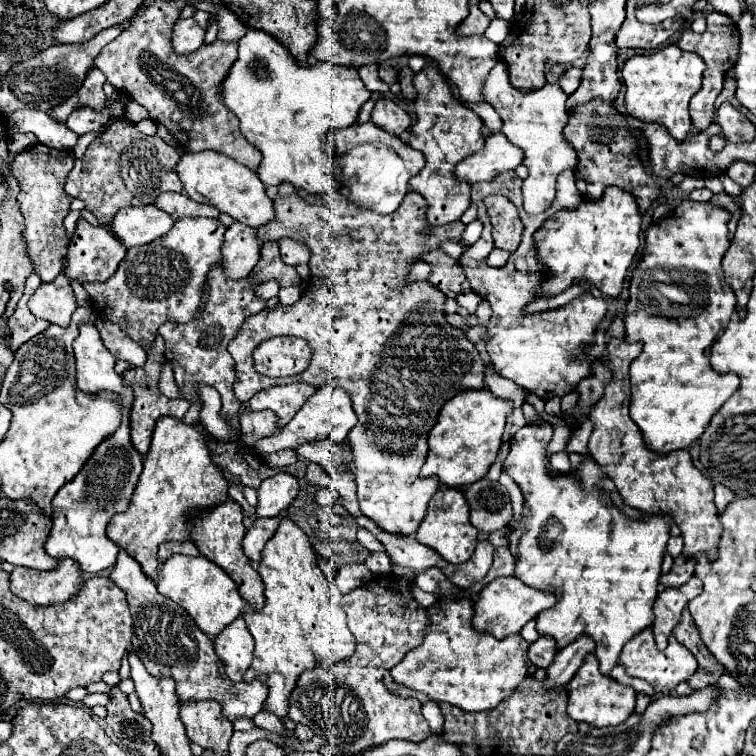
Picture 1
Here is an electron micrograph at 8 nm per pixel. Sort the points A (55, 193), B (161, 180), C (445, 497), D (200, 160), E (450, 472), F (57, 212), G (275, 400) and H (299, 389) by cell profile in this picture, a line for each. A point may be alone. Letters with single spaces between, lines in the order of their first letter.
A F
B
C
D
E
G H

